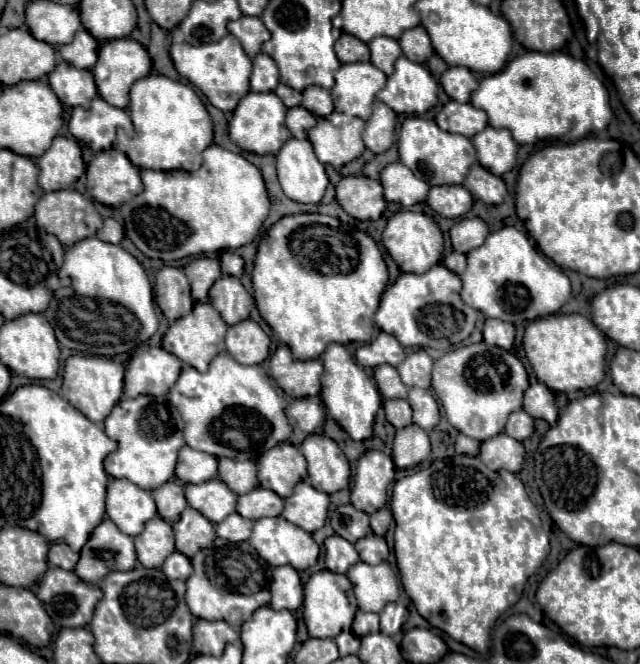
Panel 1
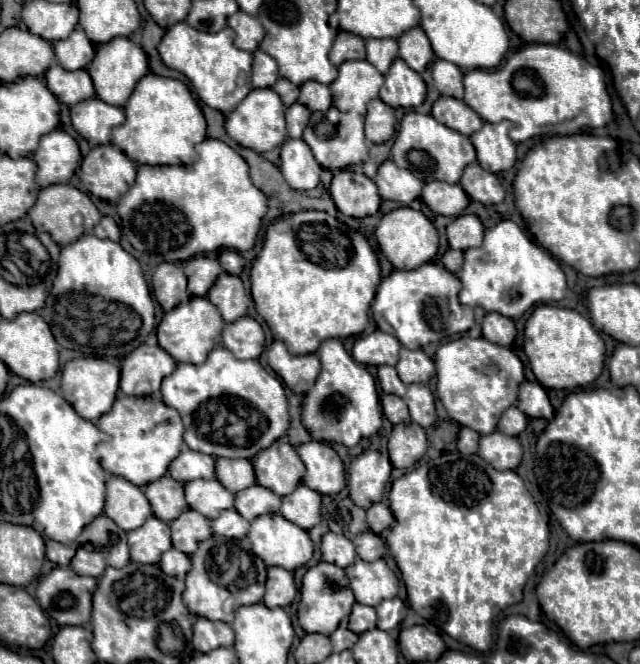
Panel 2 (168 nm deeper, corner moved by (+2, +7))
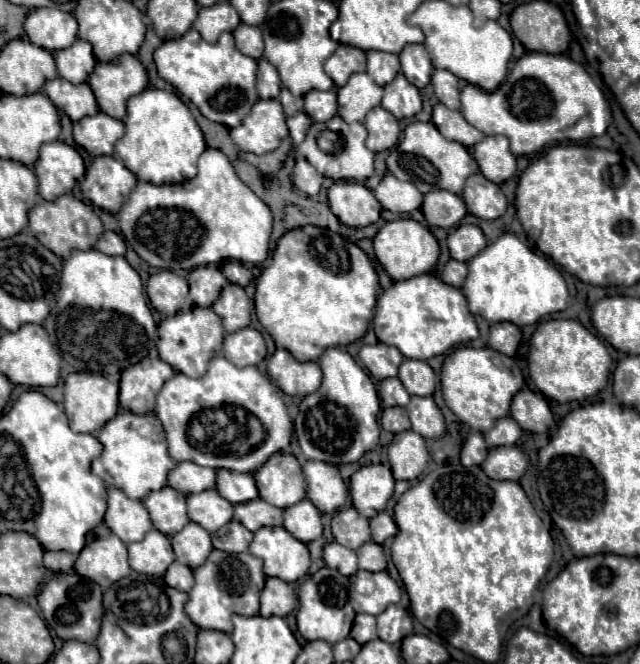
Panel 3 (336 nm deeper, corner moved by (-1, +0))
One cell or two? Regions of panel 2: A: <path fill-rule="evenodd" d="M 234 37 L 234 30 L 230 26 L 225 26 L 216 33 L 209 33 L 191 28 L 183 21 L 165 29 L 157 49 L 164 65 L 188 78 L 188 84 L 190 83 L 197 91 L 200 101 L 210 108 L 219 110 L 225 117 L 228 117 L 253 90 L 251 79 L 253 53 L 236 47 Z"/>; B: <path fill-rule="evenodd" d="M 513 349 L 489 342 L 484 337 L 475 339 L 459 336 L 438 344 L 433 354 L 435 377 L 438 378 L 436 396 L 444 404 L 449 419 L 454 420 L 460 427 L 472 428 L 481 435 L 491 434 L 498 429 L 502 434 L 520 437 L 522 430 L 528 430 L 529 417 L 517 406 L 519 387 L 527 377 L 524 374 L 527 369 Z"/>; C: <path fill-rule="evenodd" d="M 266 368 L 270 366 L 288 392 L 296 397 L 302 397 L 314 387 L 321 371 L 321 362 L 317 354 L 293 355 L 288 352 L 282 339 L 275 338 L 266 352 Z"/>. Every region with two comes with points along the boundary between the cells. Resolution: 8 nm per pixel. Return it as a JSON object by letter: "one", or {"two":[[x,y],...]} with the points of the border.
{"A":"one","B":{"two":[[516,405],[510,405],[501,414],[497,421],[497,428]]},"C":"one"}

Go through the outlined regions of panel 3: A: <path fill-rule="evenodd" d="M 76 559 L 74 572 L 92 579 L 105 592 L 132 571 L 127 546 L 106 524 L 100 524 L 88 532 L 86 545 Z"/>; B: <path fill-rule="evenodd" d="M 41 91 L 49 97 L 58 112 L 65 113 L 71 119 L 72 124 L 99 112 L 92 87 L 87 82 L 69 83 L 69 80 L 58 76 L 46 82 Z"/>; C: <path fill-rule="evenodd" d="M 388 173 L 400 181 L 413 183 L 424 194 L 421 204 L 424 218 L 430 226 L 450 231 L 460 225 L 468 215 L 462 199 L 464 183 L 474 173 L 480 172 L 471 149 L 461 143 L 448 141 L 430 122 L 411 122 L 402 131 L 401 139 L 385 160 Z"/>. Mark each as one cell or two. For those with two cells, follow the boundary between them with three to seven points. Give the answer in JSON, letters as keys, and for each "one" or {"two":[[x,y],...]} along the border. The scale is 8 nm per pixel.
{"A":"one","B":"one","C":{"two":[[424,194],[441,188],[461,196]]}}

